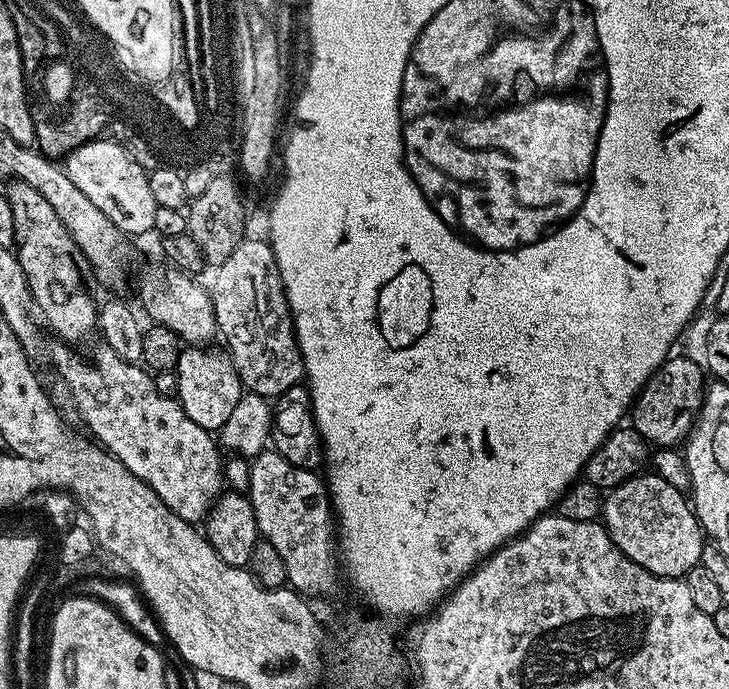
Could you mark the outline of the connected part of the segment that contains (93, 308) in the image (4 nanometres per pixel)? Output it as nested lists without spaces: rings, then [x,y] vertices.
[[[13,179],[6,188],[10,211],[14,214],[15,254],[22,262],[35,307],[44,311],[42,320],[57,332],[59,339],[69,346],[80,346],[98,328],[98,300],[88,289],[90,267],[82,250],[75,244],[69,230],[58,218],[42,194],[26,182]]]

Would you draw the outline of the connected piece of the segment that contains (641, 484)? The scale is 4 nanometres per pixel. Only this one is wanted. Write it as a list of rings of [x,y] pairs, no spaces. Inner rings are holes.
[[[641,474],[623,480],[617,488],[611,489],[602,500],[602,523],[614,546],[626,554],[638,566],[650,570],[655,576],[687,577],[688,571],[700,564],[700,556],[704,552],[706,533],[700,527],[696,513],[689,497],[683,491],[662,479],[657,474]]]

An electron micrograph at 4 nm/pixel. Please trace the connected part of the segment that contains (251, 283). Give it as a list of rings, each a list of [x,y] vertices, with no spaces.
[[[243,244],[239,252],[235,252],[235,256],[232,256],[232,260],[226,261],[228,264],[212,272],[212,284],[210,283],[210,295],[219,335],[222,340],[224,336],[225,342],[228,343],[226,352],[232,358],[241,385],[247,391],[259,396],[278,397],[286,390],[290,390],[290,386],[301,383],[305,375],[282,278],[278,274],[276,260],[272,258],[272,248],[265,247],[263,244]]]

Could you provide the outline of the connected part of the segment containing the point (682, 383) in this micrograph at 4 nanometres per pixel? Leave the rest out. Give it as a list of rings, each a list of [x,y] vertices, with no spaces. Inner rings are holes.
[[[669,355],[659,370],[648,379],[630,409],[631,427],[649,445],[661,448],[672,448],[687,441],[688,433],[700,415],[700,405],[704,402],[706,391],[705,369],[701,365],[700,369],[688,356],[676,355]]]

